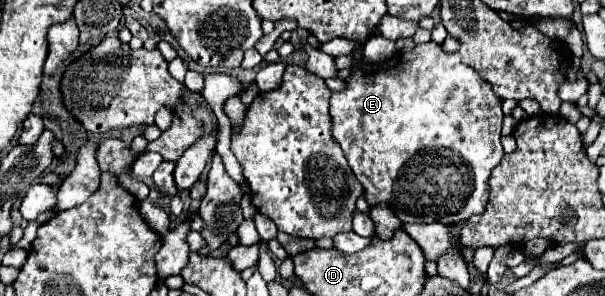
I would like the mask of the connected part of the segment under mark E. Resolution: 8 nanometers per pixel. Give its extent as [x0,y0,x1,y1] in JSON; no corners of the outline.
[330,41,504,225]

